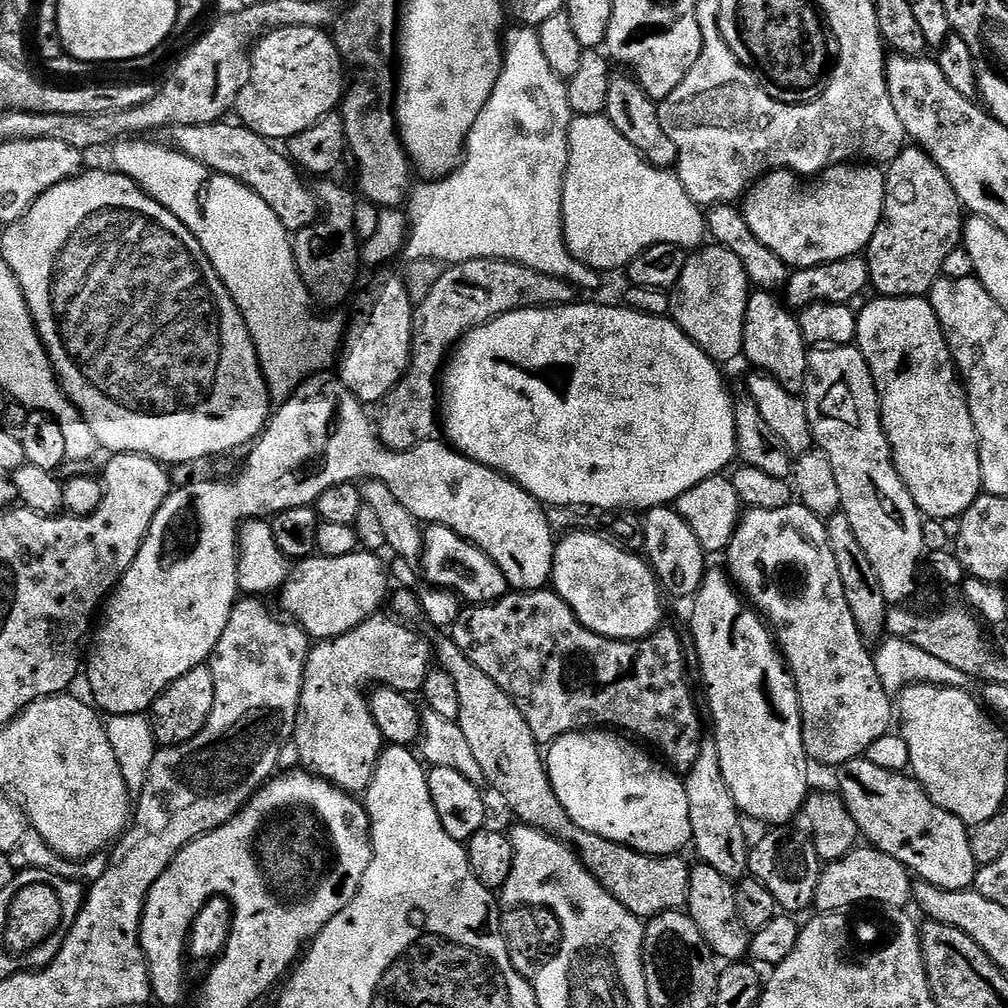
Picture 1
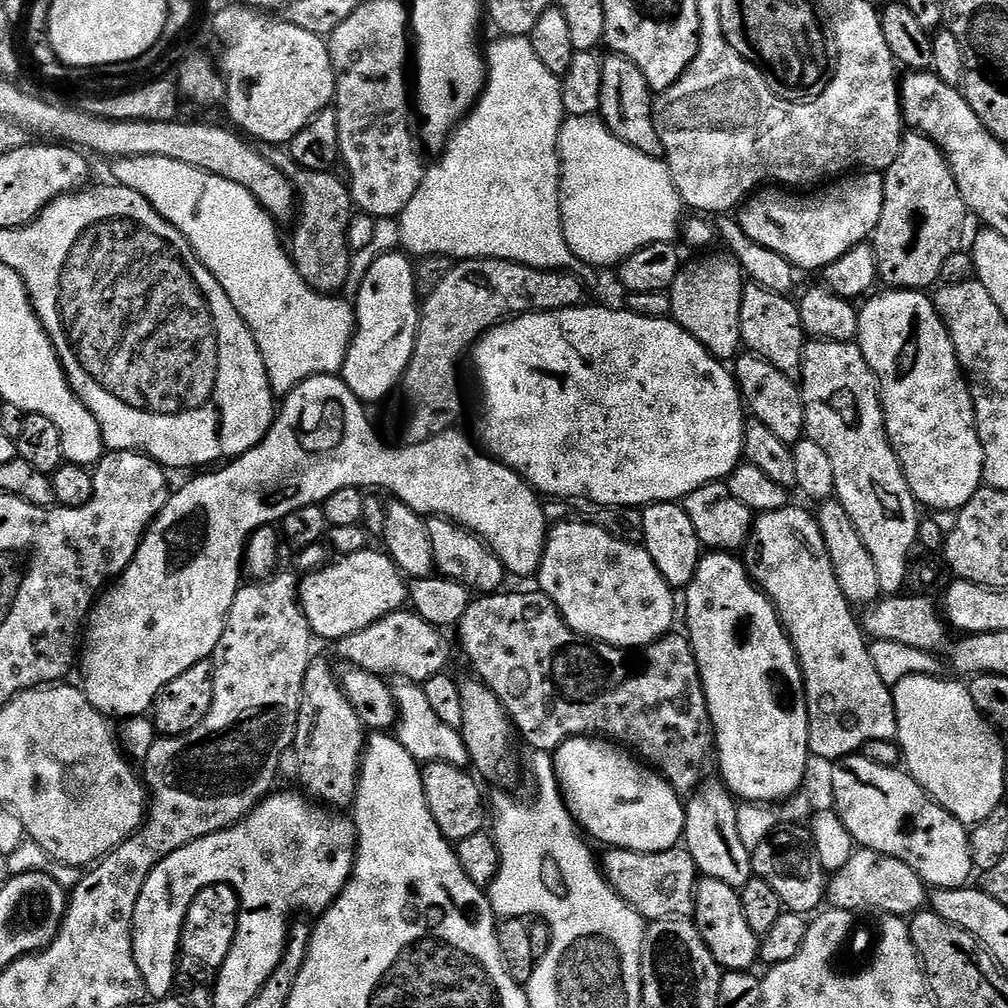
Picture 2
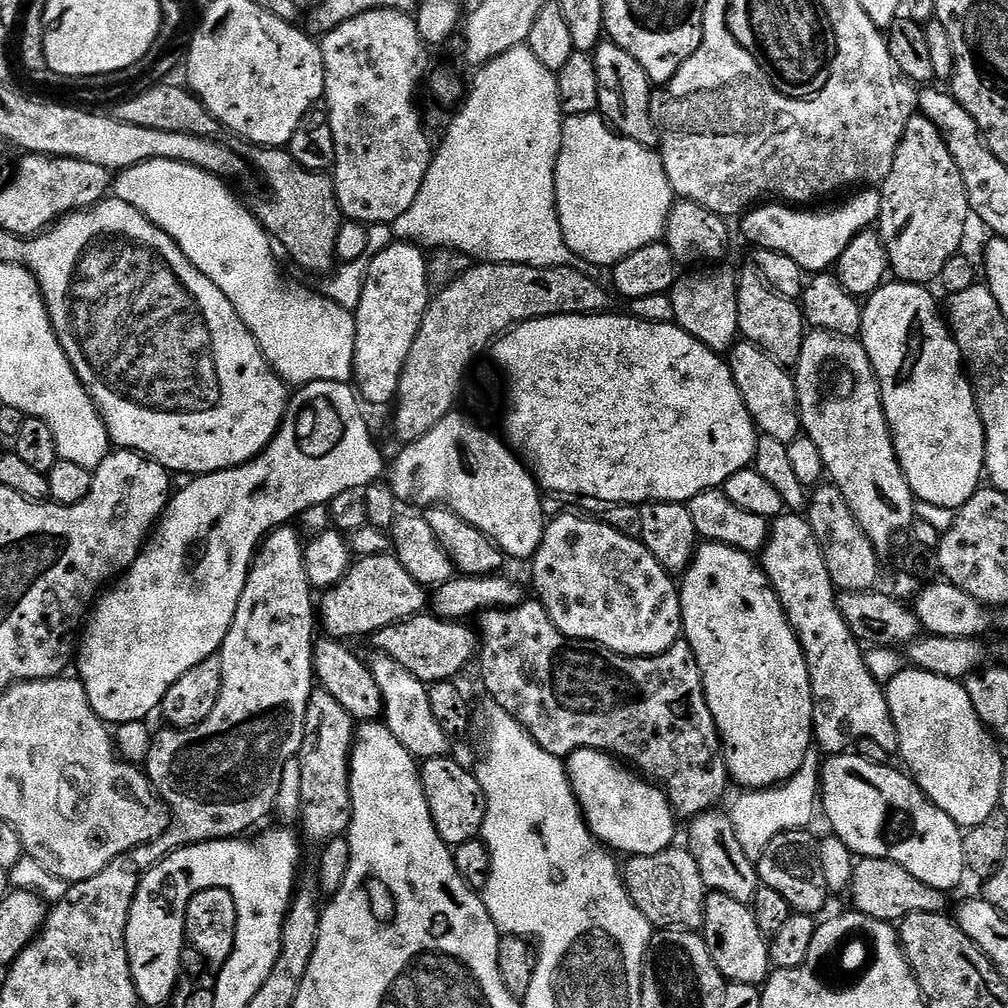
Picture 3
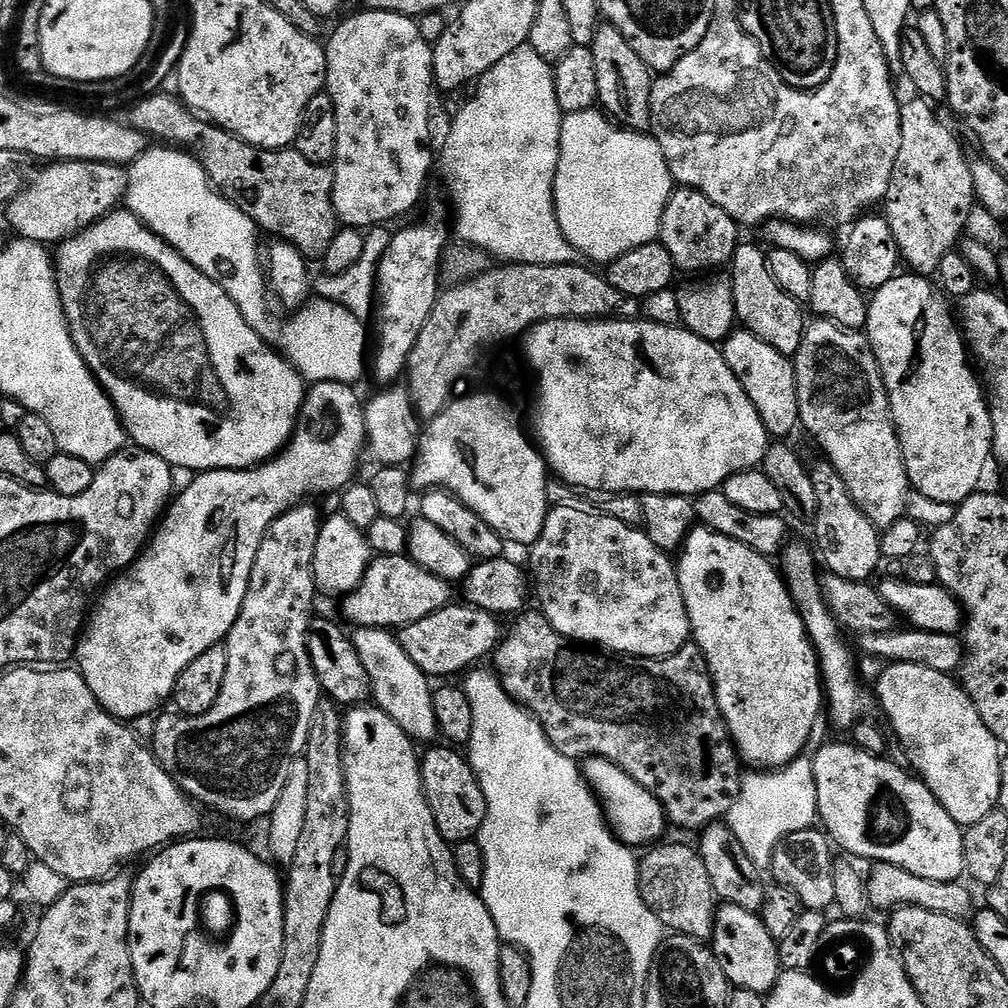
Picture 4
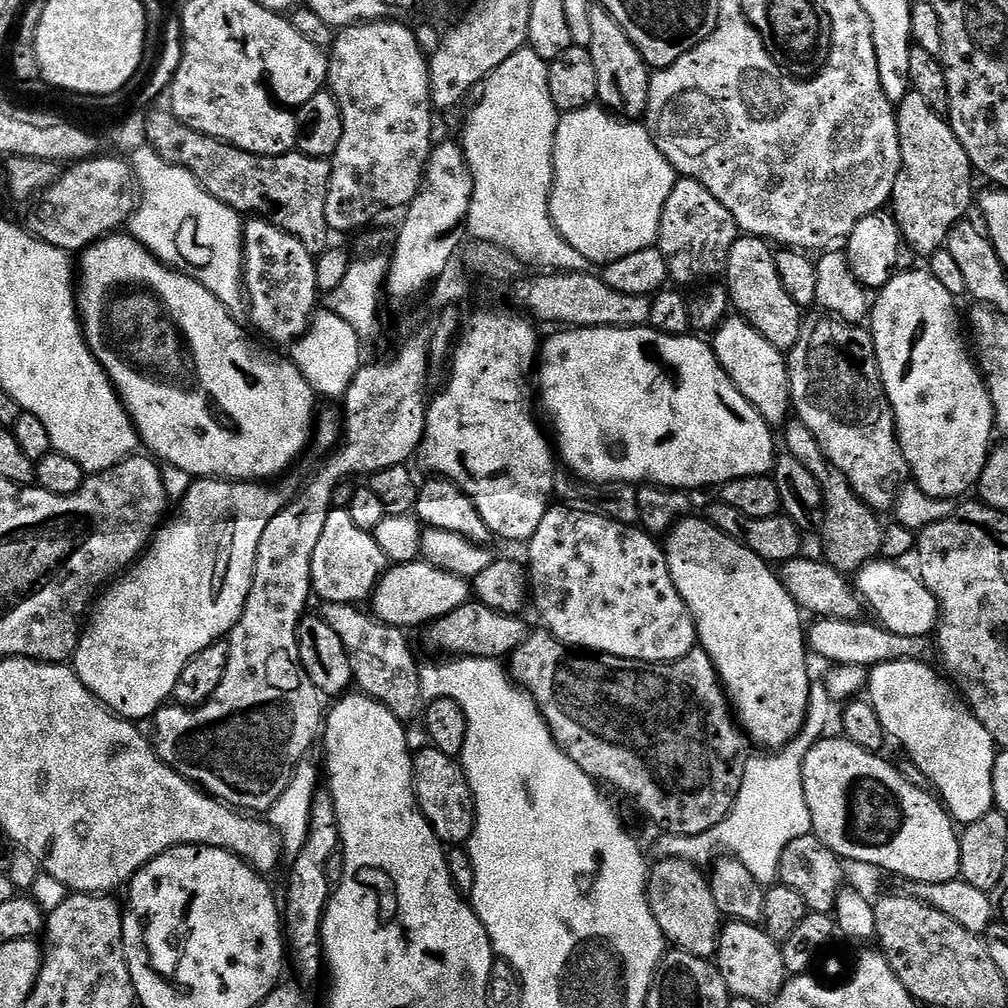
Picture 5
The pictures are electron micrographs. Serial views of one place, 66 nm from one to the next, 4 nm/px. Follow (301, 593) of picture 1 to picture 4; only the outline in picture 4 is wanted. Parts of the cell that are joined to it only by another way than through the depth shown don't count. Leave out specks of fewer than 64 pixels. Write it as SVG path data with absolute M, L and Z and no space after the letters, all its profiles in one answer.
M407 555L376 556L360 585L343 597L344 616L356 628L399 630L448 607L453 599L448 588L451 588L449 581L422 570L422 566L409 560Z

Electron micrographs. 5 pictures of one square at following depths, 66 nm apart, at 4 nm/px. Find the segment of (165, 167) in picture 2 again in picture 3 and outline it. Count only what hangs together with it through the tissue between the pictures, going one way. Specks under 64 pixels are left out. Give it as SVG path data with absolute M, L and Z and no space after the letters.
M147 160L133 168L123 169L114 180L115 199L134 206L154 226L158 226L226 294L234 306L238 318L250 330L258 342L268 365L274 369L289 386L303 386L310 382L349 383L353 379L354 342L356 341L356 317L353 313L338 306L333 300L327 300L319 291L303 288L300 284L288 285L280 268L276 265L276 256L272 253L274 241L257 220L255 211L248 208L227 188L219 176L211 176L192 164L183 164L174 160Z

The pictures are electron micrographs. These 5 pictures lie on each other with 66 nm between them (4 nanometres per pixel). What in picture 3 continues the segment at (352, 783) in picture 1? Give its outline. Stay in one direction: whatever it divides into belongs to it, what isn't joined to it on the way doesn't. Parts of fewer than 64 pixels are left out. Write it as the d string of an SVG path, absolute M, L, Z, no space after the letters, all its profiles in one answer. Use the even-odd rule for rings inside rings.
M435 614L411 616L408 620L399 620L397 624L386 626L374 634L374 641L381 653L393 656L410 674L418 677L423 684L434 685L439 680L452 680L467 666L473 663L478 652L478 636L468 629L464 622L442 620ZM323 690L313 691L306 710L306 726L302 746L298 753L302 770L302 794L298 821L304 827L302 836L317 846L340 838L347 833L352 821L352 795L350 794L350 763L352 742L357 725L351 714L338 706L334 694ZM308 839L308 840L307 840Z

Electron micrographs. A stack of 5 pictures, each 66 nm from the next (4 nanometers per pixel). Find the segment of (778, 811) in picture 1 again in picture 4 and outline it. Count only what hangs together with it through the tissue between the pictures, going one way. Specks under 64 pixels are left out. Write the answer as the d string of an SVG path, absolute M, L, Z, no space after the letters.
M703 526L693 527L684 539L678 552L676 564L676 581L682 590L682 598L686 602L686 614L690 618L692 627L691 639L702 650L704 661L708 664L708 672L712 676L712 685L718 698L718 706L722 710L722 718L728 727L728 733L732 735L732 745L736 748L736 755L749 769L775 770L784 768L791 760L797 760L809 747L814 726L821 719L822 705L826 697L820 678L820 662L816 658L816 651L812 649L812 641L808 639L808 631L804 629L804 623L792 595L788 593L788 585L784 583L781 573L772 565L769 557L750 550L750 546L742 546L742 542L734 542L734 538L726 538L726 534L712 532Z

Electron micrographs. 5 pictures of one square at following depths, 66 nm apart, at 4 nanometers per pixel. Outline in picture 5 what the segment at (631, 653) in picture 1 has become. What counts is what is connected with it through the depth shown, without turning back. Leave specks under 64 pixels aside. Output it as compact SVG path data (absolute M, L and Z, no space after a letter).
M547 630L529 631L528 637L513 650L510 657L510 675L525 692L531 696L536 703L536 709L540 716L548 723L550 734L554 742L570 759L578 765L587 776L601 785L609 784L612 788L617 788L622 795L628 796L628 800L649 820L652 824L657 824L661 833L669 836L683 836L685 838L695 838L706 834L714 826L718 826L730 814L730 810L736 801L738 790L742 786L744 771L750 759L750 741L740 727L726 695L726 689L720 682L720 676L716 673L712 659L704 652L704 649L697 646L690 654L672 661L670 664L641 664L635 660L623 660L617 656L605 656L603 654L585 654L583 651L570 648Z

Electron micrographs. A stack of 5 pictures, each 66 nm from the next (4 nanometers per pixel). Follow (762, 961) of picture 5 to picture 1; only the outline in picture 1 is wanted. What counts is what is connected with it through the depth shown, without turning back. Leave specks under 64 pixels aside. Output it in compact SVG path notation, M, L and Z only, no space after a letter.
M699 862L691 865L686 911L694 922L694 926L698 926L713 957L720 962L740 962L750 952L750 933L742 926L738 918L738 906L734 903L735 893L735 883L727 880L722 874L718 874L714 866Z

